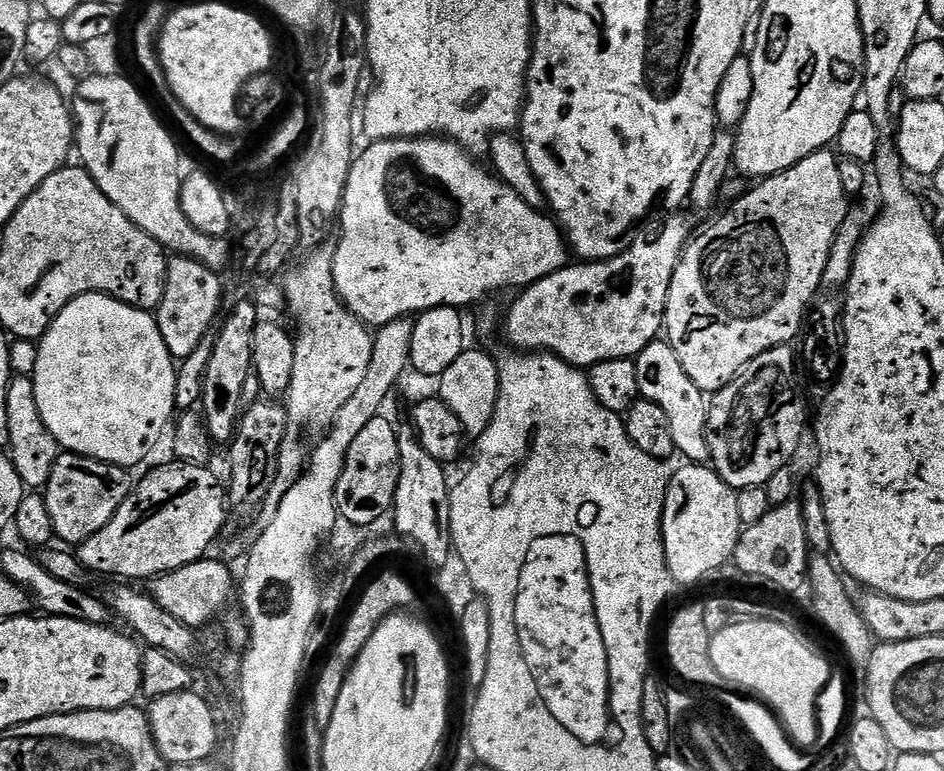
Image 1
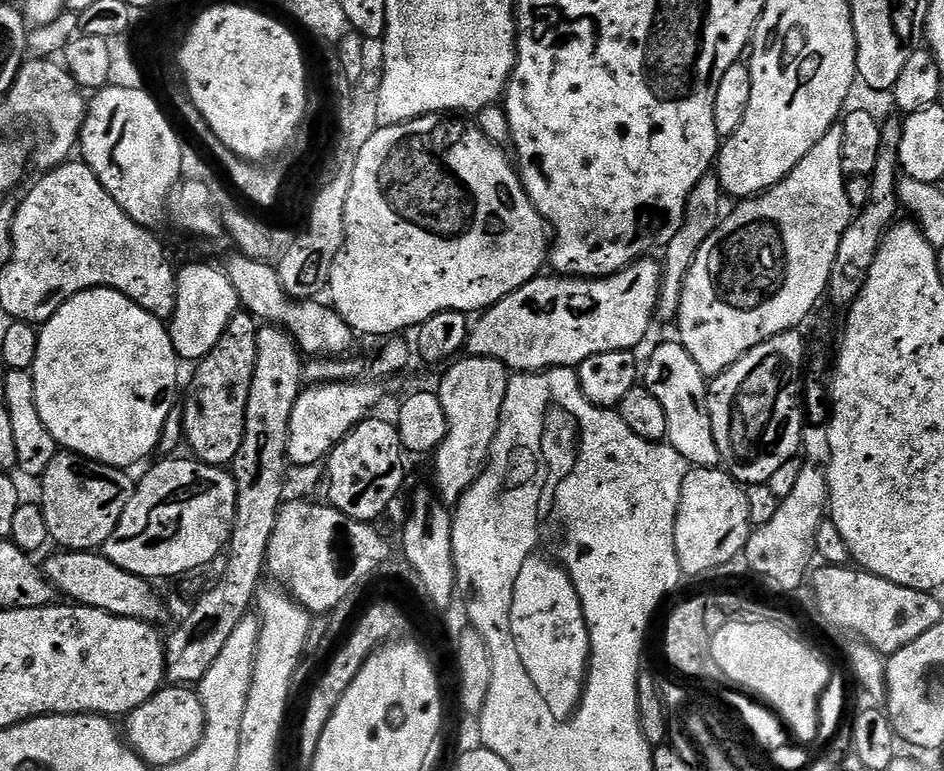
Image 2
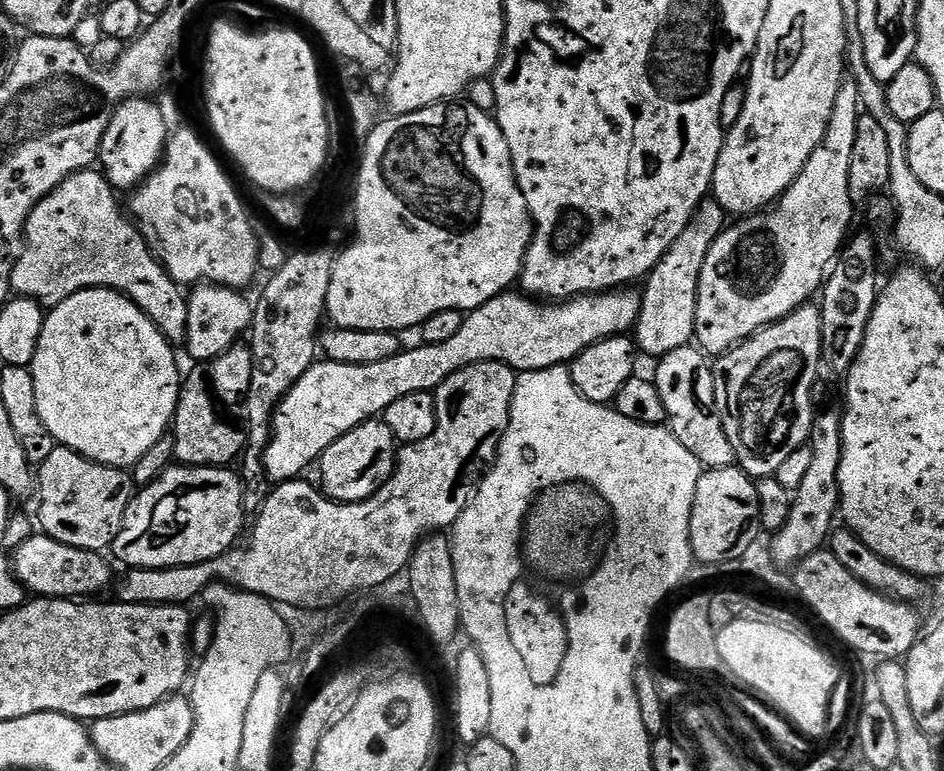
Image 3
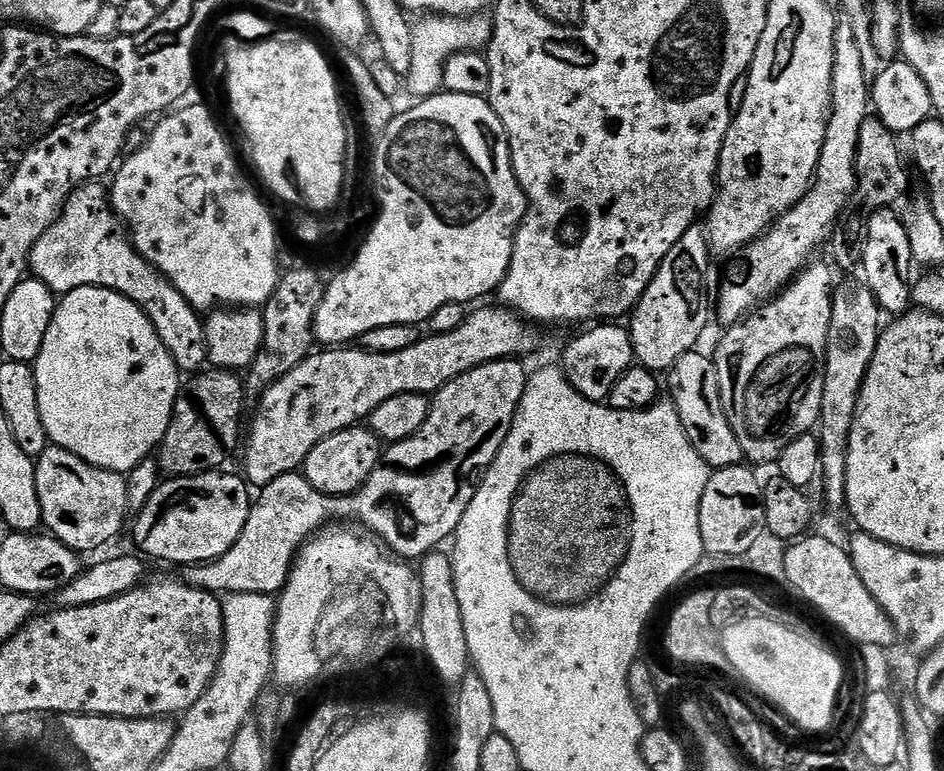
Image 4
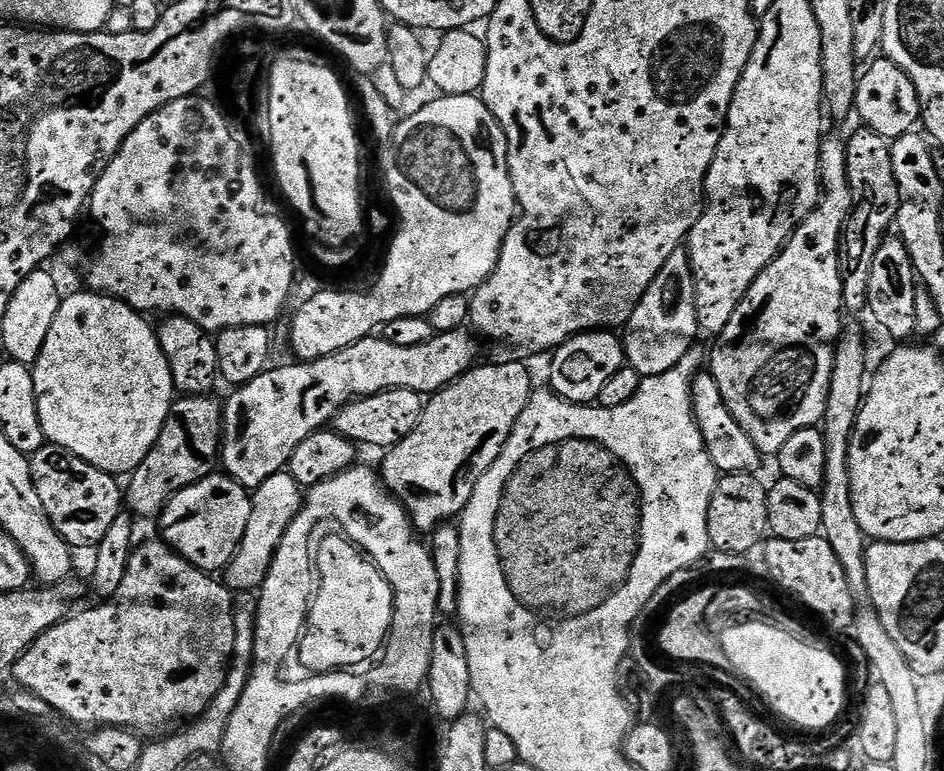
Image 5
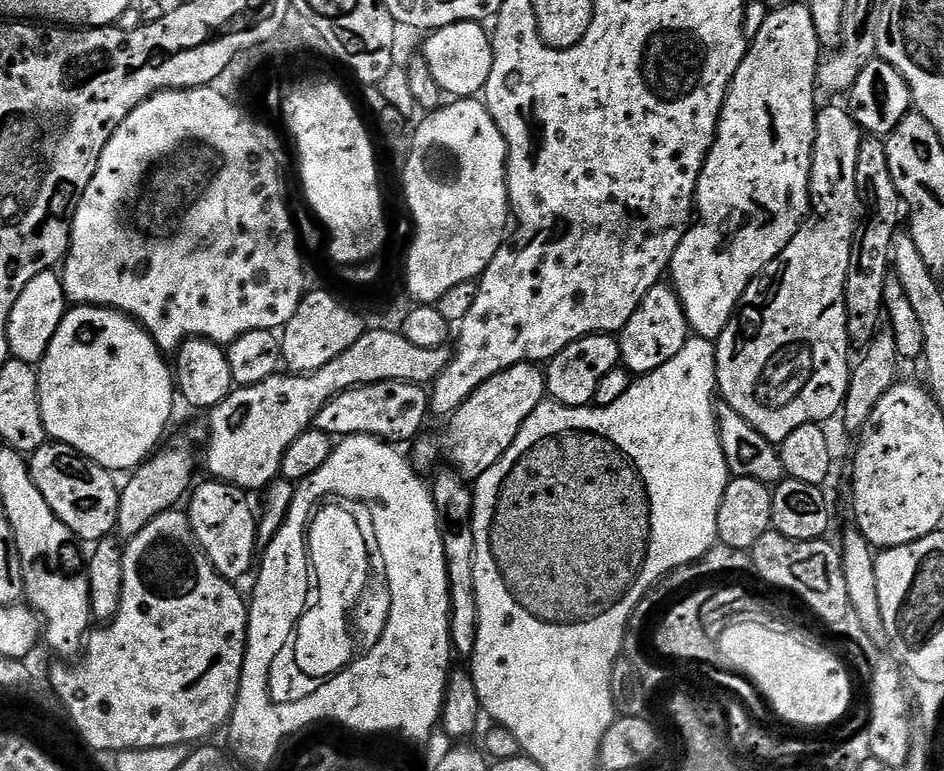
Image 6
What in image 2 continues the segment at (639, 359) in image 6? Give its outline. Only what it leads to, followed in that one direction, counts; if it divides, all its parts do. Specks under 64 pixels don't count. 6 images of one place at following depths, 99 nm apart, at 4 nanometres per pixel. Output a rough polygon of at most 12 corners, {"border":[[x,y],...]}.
{"border":[[703,176],[663,249],[657,321],[679,317],[688,271],[726,215],[719,176]]}

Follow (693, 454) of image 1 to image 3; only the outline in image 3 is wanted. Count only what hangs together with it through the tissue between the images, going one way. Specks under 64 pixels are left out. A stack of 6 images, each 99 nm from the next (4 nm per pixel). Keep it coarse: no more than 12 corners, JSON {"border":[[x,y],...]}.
{"border":[[699,347],[659,357],[667,427],[705,468],[731,468],[734,446]]}

